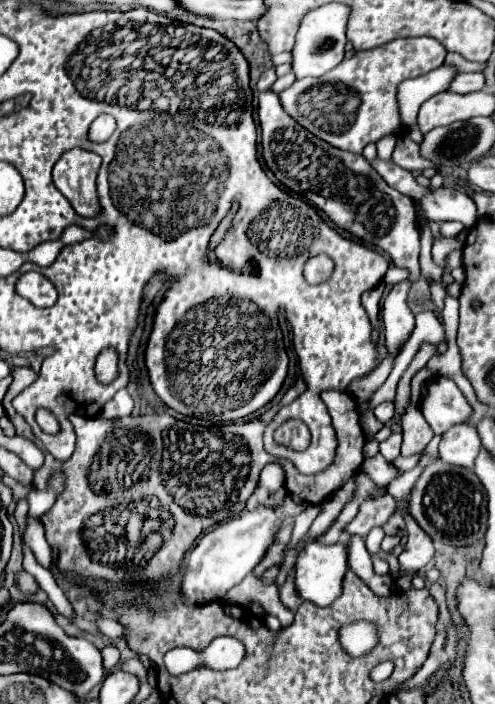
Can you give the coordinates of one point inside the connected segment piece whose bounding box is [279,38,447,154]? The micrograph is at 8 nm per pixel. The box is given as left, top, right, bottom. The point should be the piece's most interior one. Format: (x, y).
(354, 104)

